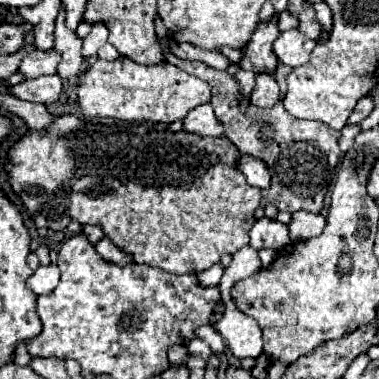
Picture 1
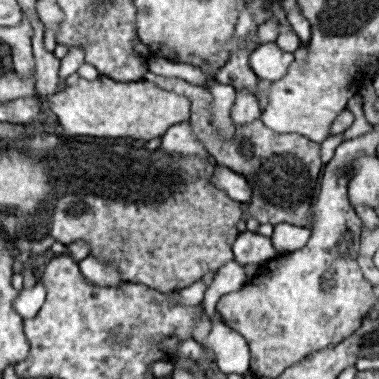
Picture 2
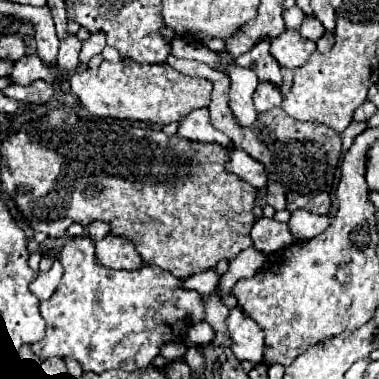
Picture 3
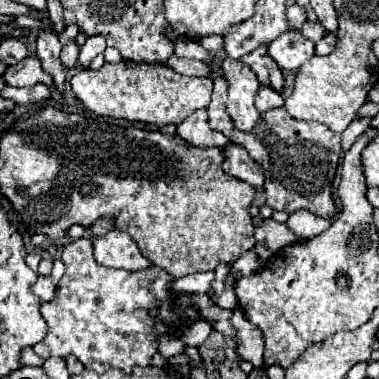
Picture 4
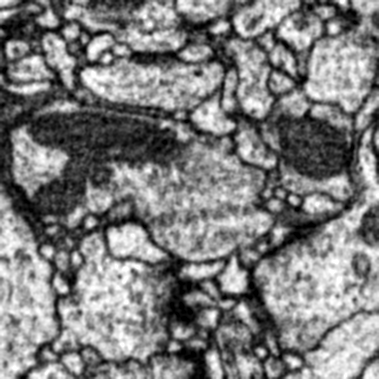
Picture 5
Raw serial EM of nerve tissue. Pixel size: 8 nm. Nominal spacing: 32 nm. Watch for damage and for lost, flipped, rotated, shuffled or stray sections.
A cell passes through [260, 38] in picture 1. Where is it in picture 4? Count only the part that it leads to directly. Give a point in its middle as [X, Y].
[267, 70]

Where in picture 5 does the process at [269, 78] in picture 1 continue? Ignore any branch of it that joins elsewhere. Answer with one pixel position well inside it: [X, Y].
[279, 84]

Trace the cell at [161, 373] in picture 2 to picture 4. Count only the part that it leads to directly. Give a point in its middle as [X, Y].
[169, 346]

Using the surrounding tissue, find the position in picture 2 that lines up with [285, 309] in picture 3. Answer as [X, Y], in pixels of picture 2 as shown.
[270, 322]

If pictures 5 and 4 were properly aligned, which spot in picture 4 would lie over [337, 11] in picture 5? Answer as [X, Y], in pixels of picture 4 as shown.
[327, 34]

